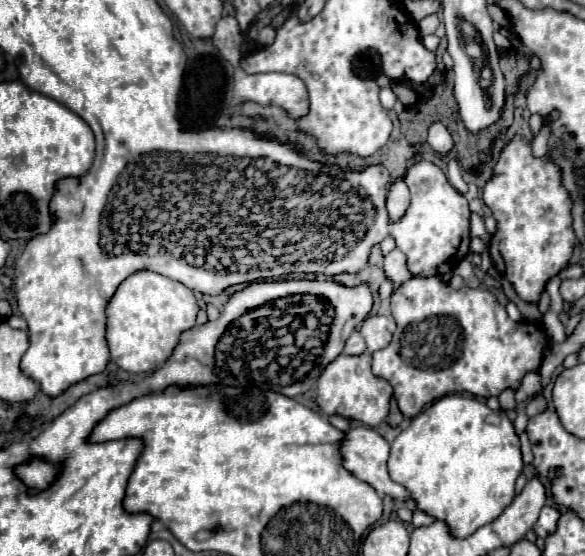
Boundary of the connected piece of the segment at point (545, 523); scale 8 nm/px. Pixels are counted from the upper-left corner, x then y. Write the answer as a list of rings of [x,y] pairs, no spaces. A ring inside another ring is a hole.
[[[545,506],[545,508],[541,510],[541,516],[539,516],[537,524],[535,524],[537,536],[541,536],[541,538],[549,536],[549,534],[555,530],[557,520],[559,520],[559,510],[553,508],[553,506]]]

